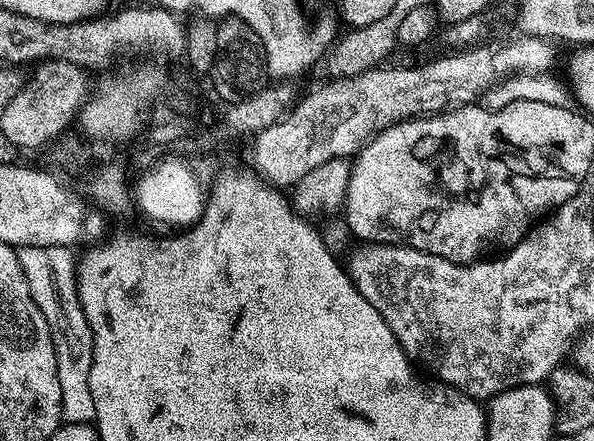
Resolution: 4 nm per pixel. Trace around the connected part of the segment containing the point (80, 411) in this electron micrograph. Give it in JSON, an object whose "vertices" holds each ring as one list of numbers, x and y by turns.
{"vertices":[[21,246,18,247,21,272,29,284,29,292,49,324,53,348,57,356,57,380,61,384,63,422,91,424,95,421,93,392,89,392,89,368,93,364,93,336,89,320,81,308,77,254,70,246]]}

